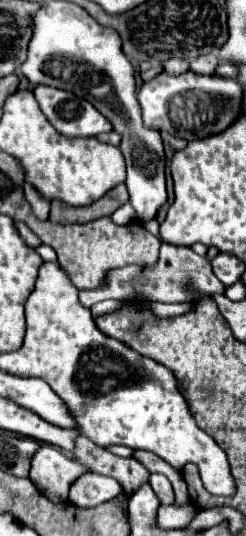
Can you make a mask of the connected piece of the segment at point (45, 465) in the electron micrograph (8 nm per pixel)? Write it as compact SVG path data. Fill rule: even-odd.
M41 445L33 455L29 479L53 503L67 503L71 483L83 473L89 473L87 467L75 463L69 453L61 453L53 445Z

